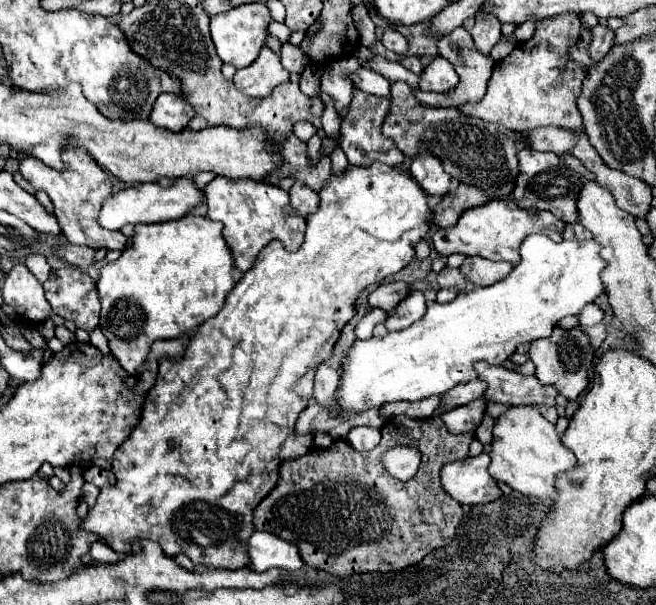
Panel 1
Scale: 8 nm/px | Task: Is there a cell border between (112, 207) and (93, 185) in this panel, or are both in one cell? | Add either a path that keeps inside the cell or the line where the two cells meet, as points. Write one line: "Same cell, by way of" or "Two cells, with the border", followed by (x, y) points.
Two cells, with the border (113, 192), (113, 195), (107, 196), (107, 199), (101, 204), (100, 212), (97, 214), (97, 222), (105, 230), (120, 230)

